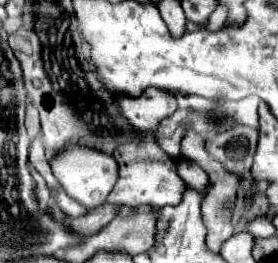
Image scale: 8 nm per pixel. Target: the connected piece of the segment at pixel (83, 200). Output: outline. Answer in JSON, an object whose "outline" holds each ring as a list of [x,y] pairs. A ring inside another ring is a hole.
{"outline":[[[70,145],[62,153],[54,155],[50,165],[52,165],[54,177],[58,179],[58,183],[66,191],[66,195],[70,199],[78,201],[86,209],[96,209],[96,207],[104,205],[106,195],[112,191],[112,187],[118,179],[118,163],[114,157],[110,157],[102,151],[96,151],[96,149],[80,147],[80,145]]]}

